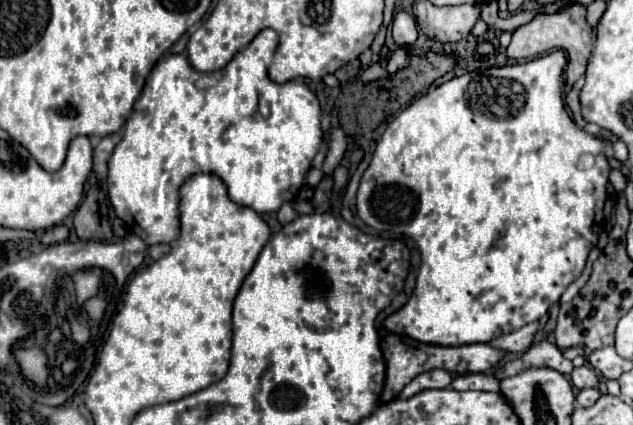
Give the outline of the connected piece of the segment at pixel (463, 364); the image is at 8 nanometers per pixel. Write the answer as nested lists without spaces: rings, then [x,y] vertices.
[[[387,334],[381,340],[381,350],[385,356],[387,364],[387,378],[385,378],[385,388],[381,392],[381,402],[391,402],[399,396],[403,386],[411,382],[417,374],[429,372],[435,368],[443,368],[451,374],[475,374],[481,370],[491,370],[503,356],[503,350],[495,350],[489,344],[465,344],[465,346],[431,346],[417,342],[407,336],[397,336],[397,334]]]

